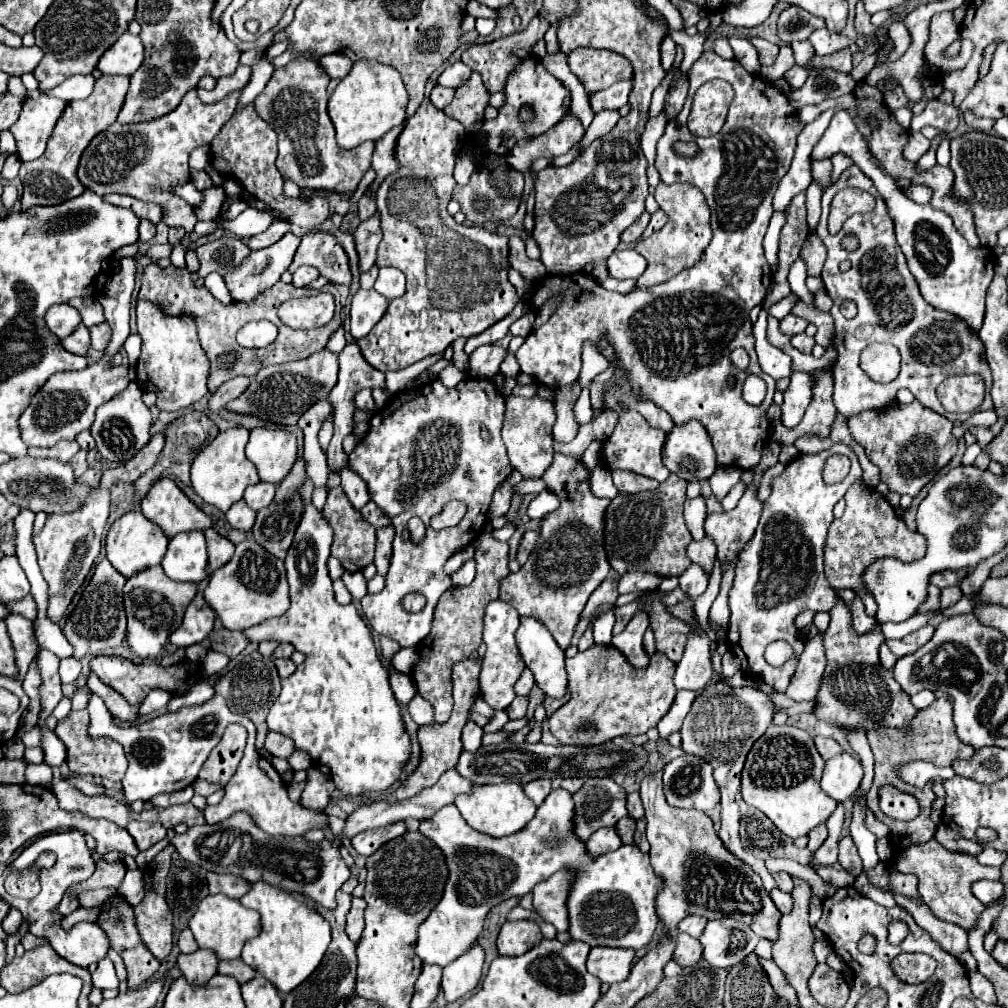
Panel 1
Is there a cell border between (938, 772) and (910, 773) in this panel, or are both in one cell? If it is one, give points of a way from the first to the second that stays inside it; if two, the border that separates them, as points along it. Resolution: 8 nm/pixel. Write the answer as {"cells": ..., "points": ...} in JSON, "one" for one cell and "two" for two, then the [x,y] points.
{"cells":"one","points":[[911,772]]}

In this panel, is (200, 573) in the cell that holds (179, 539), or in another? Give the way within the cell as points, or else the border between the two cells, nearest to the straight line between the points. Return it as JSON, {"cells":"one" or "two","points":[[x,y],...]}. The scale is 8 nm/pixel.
{"cells":"one","points":[[198,567]]}

